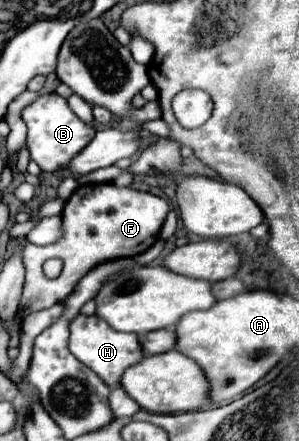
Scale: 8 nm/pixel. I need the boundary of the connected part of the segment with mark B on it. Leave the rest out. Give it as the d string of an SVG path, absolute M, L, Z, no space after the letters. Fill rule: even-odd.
M43 93L31 105L21 111L23 121L27 123L27 147L41 171L59 171L83 149L83 145L95 137L95 127L83 123L67 105L67 101L57 93Z

